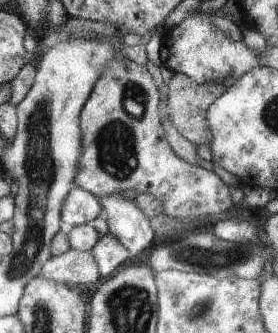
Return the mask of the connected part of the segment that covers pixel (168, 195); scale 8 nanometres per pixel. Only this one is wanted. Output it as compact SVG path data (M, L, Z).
M127 58L117 60L102 71L102 77L95 83L90 98L81 114L84 152L76 185L103 197L135 189L138 193L149 193L162 199L163 211L172 218L191 218L222 215L236 209L227 183L208 166L193 166L186 163L171 149L165 129L159 117L159 87L145 65L138 65Z

